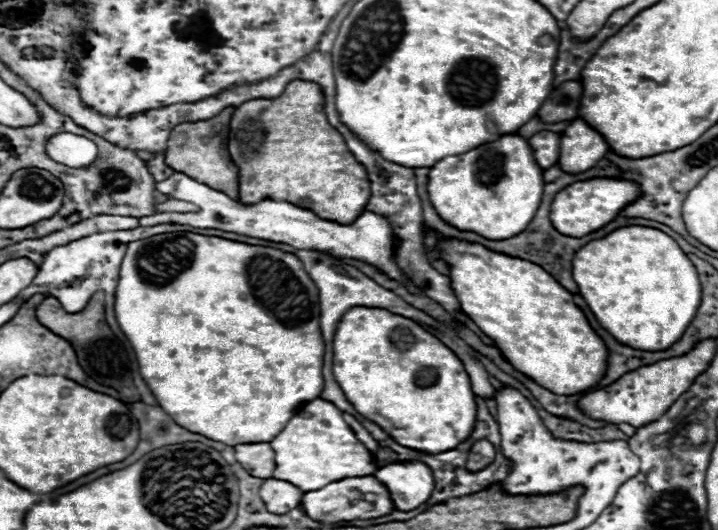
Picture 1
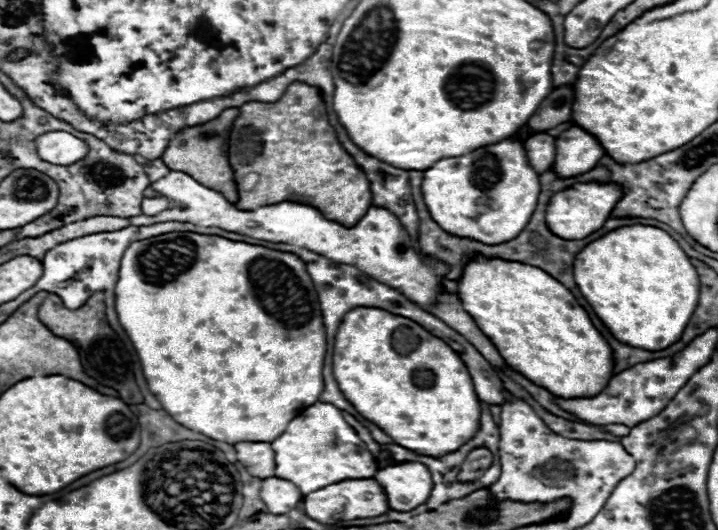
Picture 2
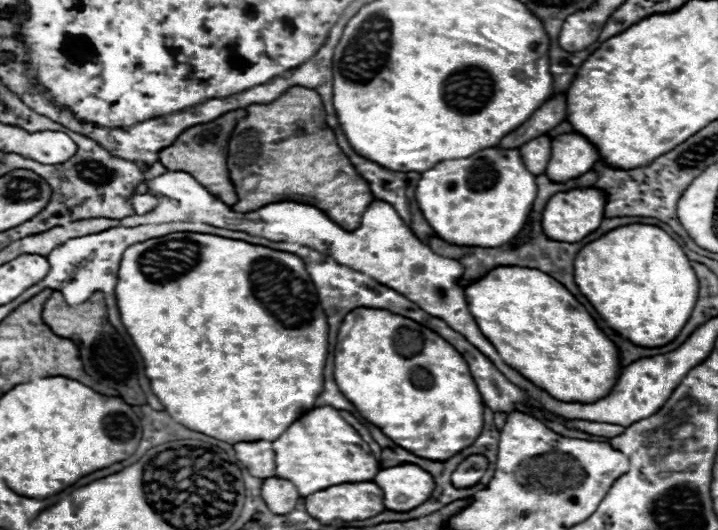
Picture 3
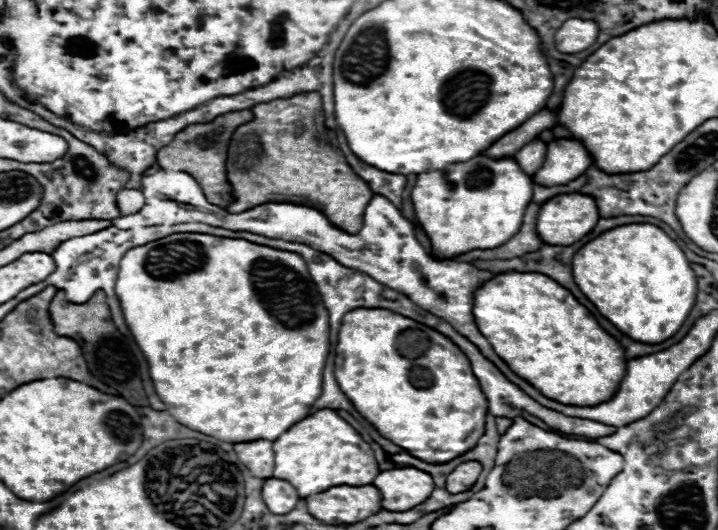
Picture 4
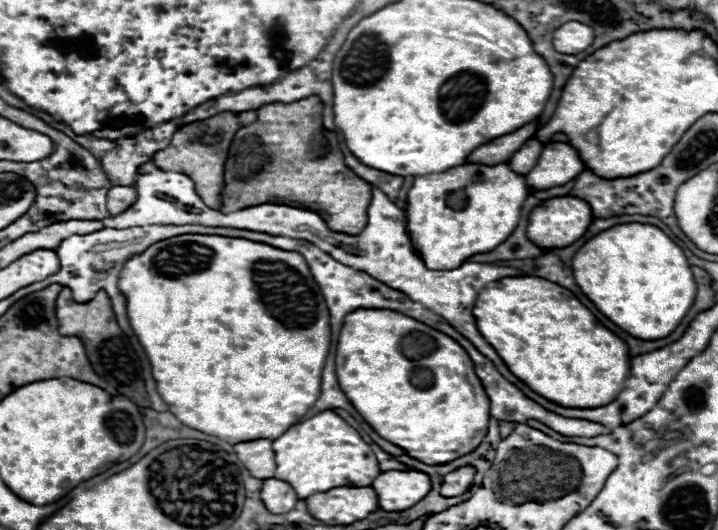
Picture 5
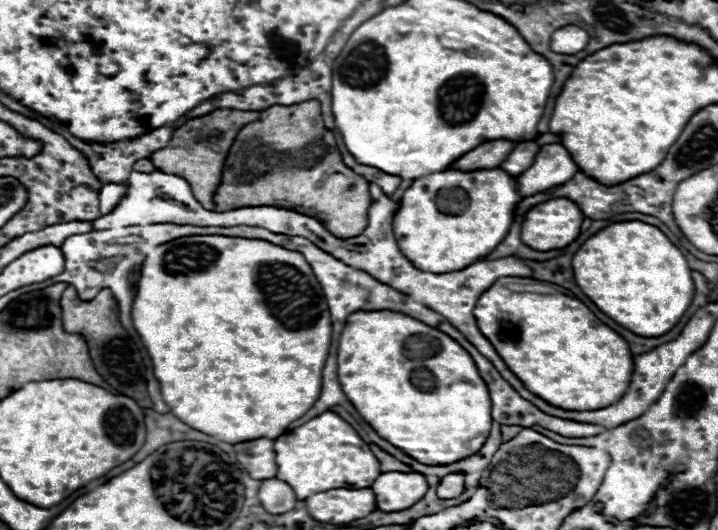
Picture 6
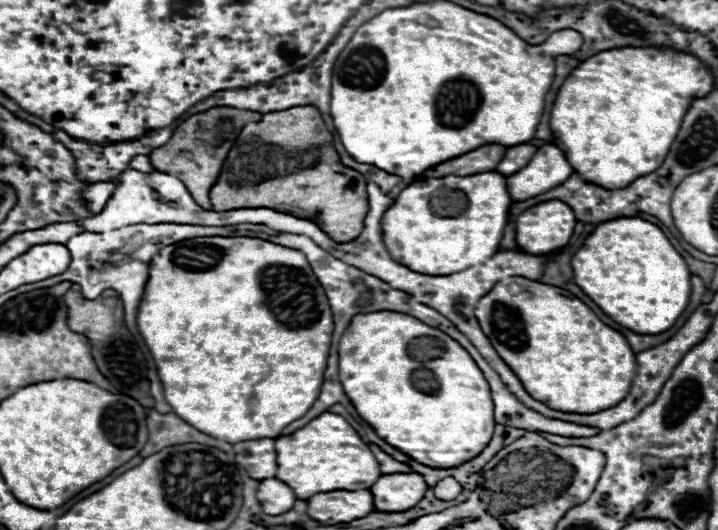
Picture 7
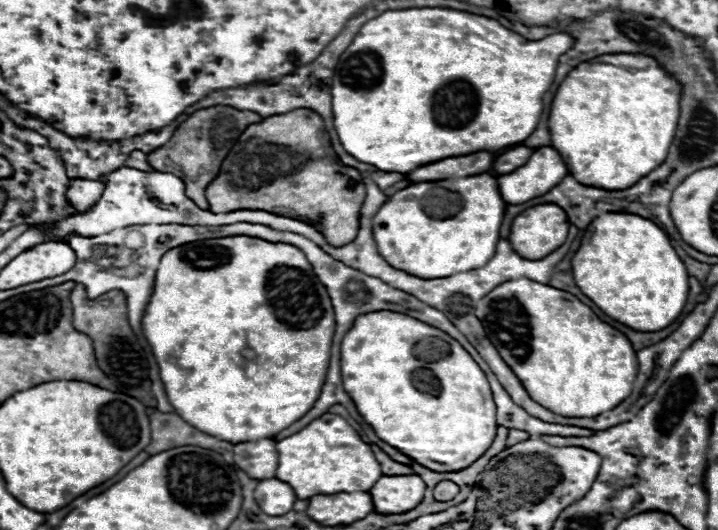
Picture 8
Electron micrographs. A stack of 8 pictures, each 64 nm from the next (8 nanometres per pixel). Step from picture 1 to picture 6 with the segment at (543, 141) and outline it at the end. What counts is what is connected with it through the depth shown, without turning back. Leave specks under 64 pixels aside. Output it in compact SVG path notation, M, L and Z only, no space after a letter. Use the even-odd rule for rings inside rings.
M532 140L532 142L520 142L520 144L508 154L508 158L500 164L500 168L506 170L506 172L512 174L512 176L518 176L518 174L522 174L524 170L528 170L528 168L532 166L538 150L540 150L540 146L538 146L534 140Z

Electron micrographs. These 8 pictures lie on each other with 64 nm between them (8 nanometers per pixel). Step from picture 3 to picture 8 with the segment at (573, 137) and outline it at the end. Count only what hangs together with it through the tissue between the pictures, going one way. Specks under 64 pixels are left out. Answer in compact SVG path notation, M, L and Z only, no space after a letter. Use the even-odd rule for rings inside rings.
M536 148L524 168L516 168L512 176L498 176L498 190L506 204L522 204L542 196L568 174L562 156L550 148Z

